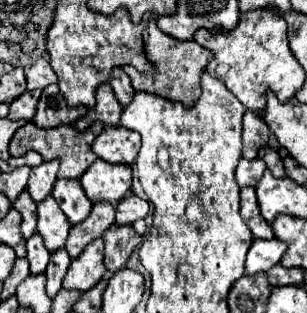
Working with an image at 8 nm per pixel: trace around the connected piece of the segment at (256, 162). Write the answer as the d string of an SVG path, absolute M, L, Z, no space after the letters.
M260 157L252 159L252 161L246 161L246 159L240 159L238 167L236 167L236 183L240 187L246 187L246 185L252 185L256 187L256 183L260 181L262 173L264 173L264 161Z

